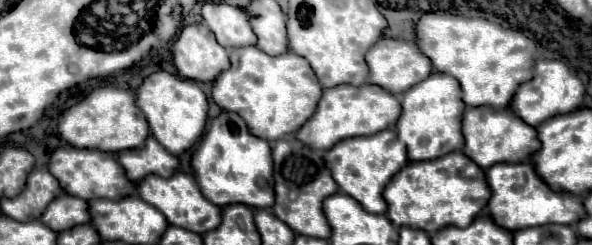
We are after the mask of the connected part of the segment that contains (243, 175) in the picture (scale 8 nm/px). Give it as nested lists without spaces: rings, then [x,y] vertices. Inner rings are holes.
[[[224,111],[210,123],[192,155],[192,169],[204,197],[218,207],[244,203],[254,209],[266,209],[274,205],[270,145],[264,139],[250,135],[246,123],[236,113]]]

